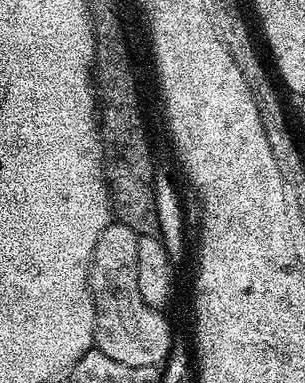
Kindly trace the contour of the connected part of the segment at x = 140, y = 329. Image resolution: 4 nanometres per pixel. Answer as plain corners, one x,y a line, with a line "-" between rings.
112,222
105,230
101,230
101,238
97,238
97,246
93,246
91,269
88,272
88,283
91,284
91,299
95,303
95,343
94,347
100,352
109,354
113,362
125,362
125,366
162,365
170,354
173,330
171,324
163,317
162,311
145,304
137,288
138,260
141,255
141,237
129,226

